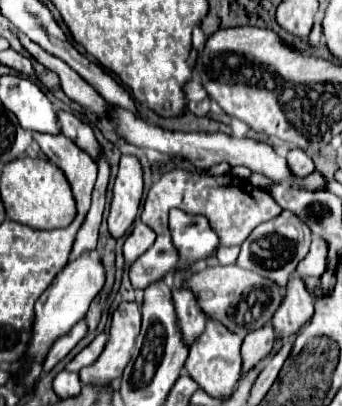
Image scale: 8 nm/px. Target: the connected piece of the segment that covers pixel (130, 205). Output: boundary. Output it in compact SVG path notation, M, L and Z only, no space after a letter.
M122 155L108 215L108 231L114 239L120 239L132 225L142 199L142 187L142 167L138 159L134 155Z

